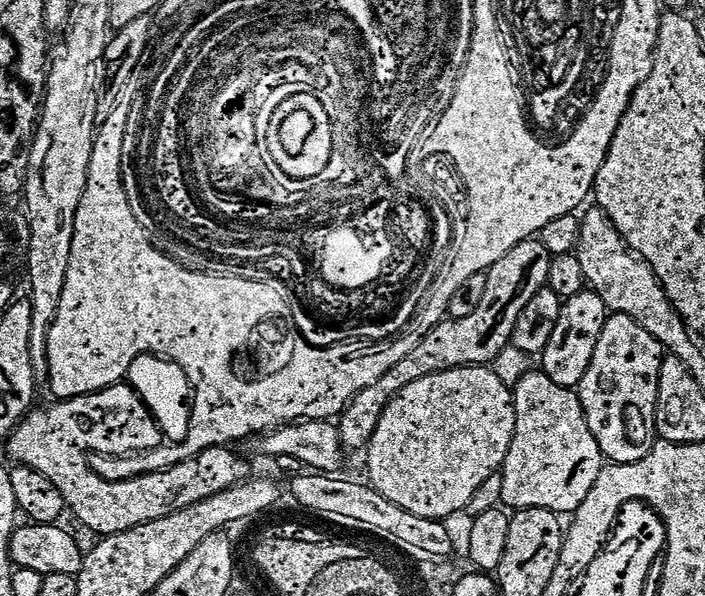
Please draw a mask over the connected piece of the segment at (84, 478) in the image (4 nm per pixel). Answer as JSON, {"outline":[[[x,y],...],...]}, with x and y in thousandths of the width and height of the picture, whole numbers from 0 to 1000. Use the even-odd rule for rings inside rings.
{"outline":[[[172,641],[157,644],[143,658],[106,664],[102,673],[88,671],[75,680],[75,685],[62,685],[58,691],[40,691],[10,733],[11,765],[23,772],[17,775],[24,780],[35,779],[54,789],[54,795],[65,795],[65,802],[71,802],[71,809],[77,809],[88,827],[95,857],[104,859],[128,891],[142,893],[143,901],[160,899],[214,872],[235,869],[252,856],[264,856],[264,849],[292,842],[292,836],[304,836],[304,829],[315,829],[315,822],[326,822],[353,804],[350,775],[338,760],[329,758],[335,755],[319,748],[287,755],[287,762],[233,785],[228,792],[200,790],[193,800],[184,795],[182,812],[149,812],[125,792],[119,758],[122,765],[173,765],[172,758],[162,758],[165,735],[170,738],[167,748],[173,755],[193,748],[193,728],[187,725],[201,721],[201,715],[193,718],[187,698],[201,698],[210,686],[201,668],[183,643]],[[101,691],[102,706],[96,711],[95,698]],[[99,732],[105,732],[111,743],[85,747],[79,737],[94,742]]]}

